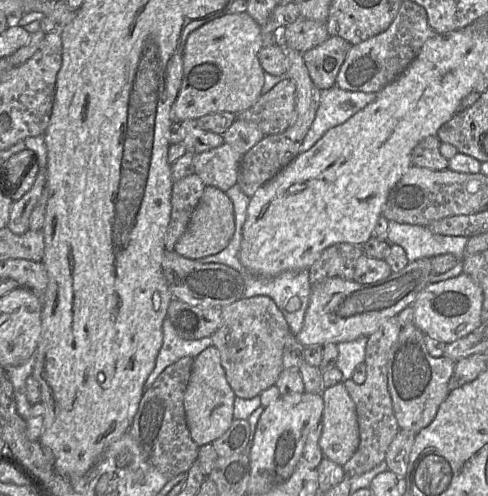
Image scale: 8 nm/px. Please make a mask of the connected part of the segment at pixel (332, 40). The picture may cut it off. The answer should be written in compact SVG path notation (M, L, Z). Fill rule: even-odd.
M329 36L323 43L303 53L304 63L314 84L321 90L336 85L336 77L351 44L339 36Z

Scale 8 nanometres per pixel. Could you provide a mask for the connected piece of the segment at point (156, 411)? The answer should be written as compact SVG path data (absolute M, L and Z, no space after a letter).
M185 356L161 372L151 387L145 390L128 432L137 442L143 457L168 479L188 472L200 448L192 439L184 408L193 361L194 358Z

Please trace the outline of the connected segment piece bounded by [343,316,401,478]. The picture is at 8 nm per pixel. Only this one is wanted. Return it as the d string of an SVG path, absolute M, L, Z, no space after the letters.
M397 316L386 320L374 333L368 337L365 364L366 380L362 384L355 383L351 378L343 383L356 406L360 443L349 461L343 466L344 472L350 478L364 474L378 466L386 458L386 453L396 436L399 426L393 411L392 399L388 390L388 355L398 339L401 326Z

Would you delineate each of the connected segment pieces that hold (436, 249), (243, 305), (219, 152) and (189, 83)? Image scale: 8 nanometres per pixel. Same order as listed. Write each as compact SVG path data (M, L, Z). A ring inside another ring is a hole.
M389 221L387 240L401 246L408 261L413 262L440 254L461 257L469 238L436 234L425 226Z
M268 296L242 297L222 307L221 325L210 337L220 352L221 364L236 397L251 399L276 385L284 369L283 350L289 333L284 314Z
M224 142L194 156L194 173L205 186L214 186L226 192L237 183L242 158L243 155Z
M226 13L220 17L217 17L199 28L192 31L186 39L186 44L183 51L183 78L179 93L175 102L171 108L171 117L174 122L183 122L187 119L198 119L202 116L205 116L209 113L219 112L219 111L228 111L232 113L239 113L251 108L262 95L262 88L265 83L264 78L264 69L261 66L261 63L258 58L258 53L260 49L265 45L265 34L263 33L261 25L249 15L249 13Z

